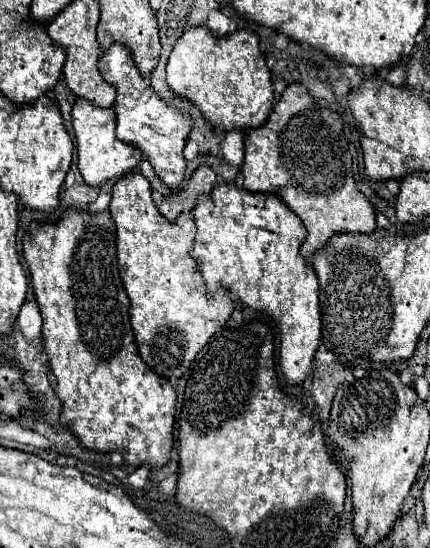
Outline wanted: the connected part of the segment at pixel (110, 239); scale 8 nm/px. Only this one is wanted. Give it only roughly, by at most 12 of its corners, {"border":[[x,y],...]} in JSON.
{"border":[[109,211],[23,257],[61,425],[167,465],[175,389],[143,363]]}

